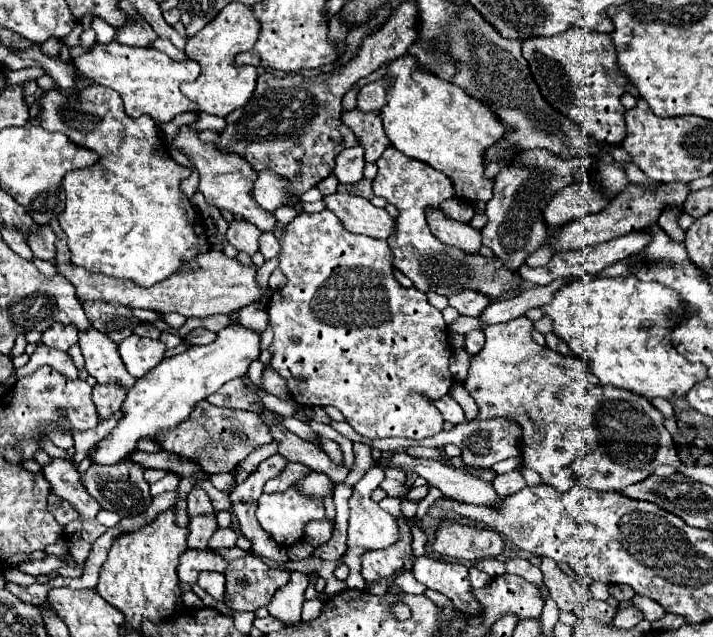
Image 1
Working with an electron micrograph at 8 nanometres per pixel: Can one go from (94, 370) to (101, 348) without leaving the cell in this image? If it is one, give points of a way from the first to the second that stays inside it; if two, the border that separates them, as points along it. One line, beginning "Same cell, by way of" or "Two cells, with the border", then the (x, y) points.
Same cell, by way of (93, 370)

